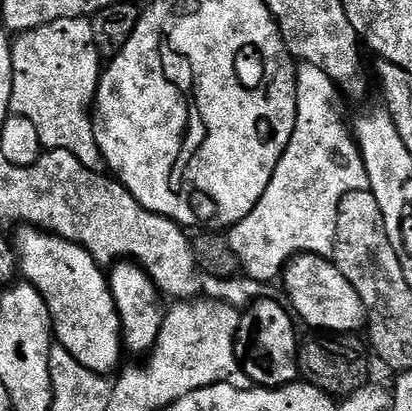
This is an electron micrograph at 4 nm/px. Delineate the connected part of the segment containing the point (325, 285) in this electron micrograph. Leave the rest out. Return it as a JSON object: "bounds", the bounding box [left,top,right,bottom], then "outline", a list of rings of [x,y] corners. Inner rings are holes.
{"bounds":[284,254,365,333],"outline":[[[297,254],[284,268],[284,282],[292,311],[300,321],[307,322],[315,330],[354,333],[360,325],[364,325],[365,310],[359,294],[330,259],[317,254]]]}

